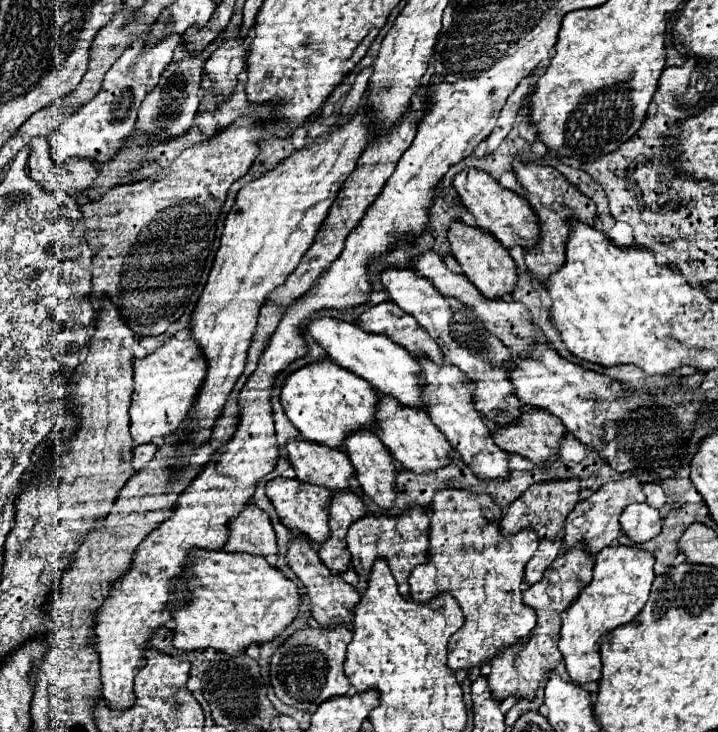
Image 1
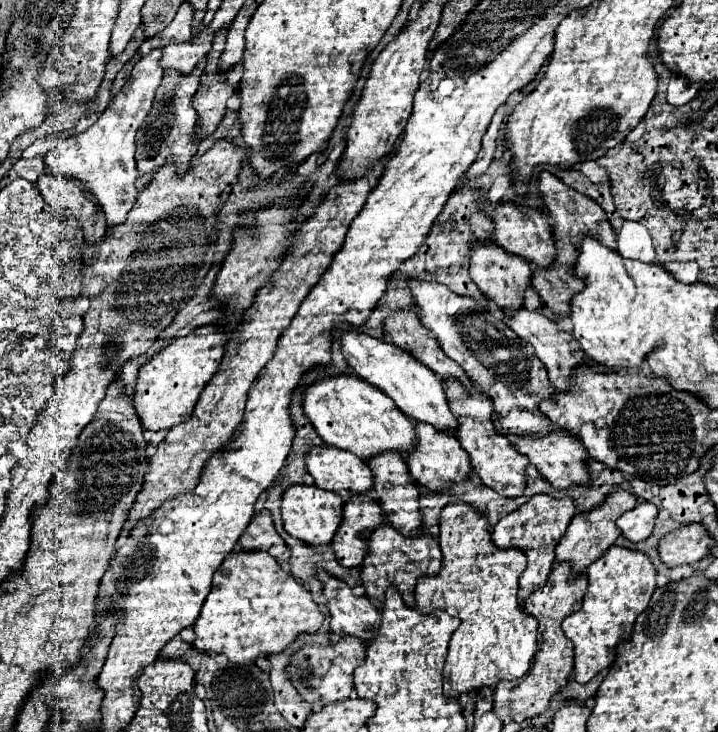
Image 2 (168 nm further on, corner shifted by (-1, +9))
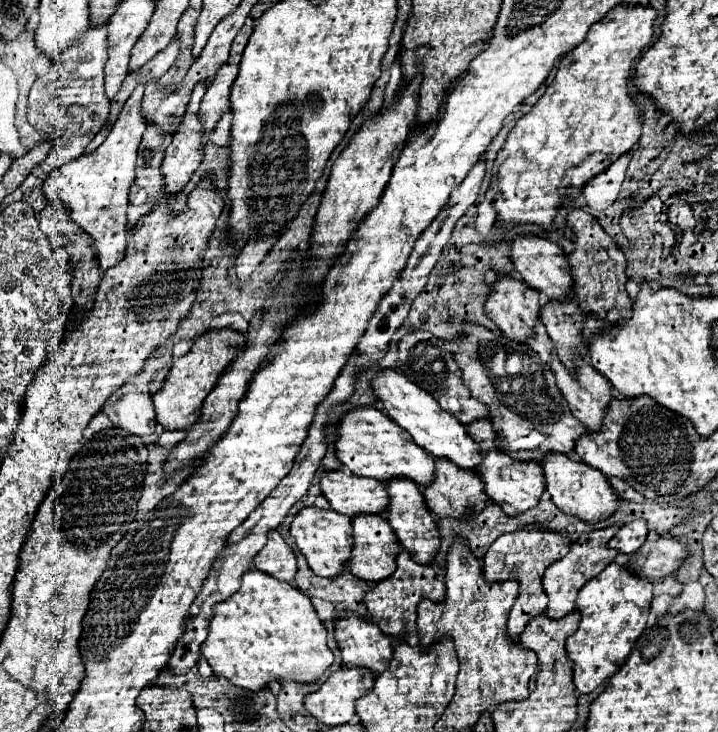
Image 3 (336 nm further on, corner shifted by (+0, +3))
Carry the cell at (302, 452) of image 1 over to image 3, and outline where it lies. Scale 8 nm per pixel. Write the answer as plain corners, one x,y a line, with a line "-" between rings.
343,471
325,473
321,491
337,513
355,517
361,513
383,513
389,507
385,485
369,477
357,477

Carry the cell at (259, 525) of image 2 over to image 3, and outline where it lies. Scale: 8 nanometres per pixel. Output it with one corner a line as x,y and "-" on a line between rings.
273,531
269,533
265,549
261,549
261,553
257,555
255,567
275,579
291,583
297,573
297,559
293,549
283,541
283,537
277,531

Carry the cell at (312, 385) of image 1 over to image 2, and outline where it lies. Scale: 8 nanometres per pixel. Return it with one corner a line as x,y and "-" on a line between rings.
350,373
320,377
318,381
306,385
302,409
326,445
346,449
362,461
368,461
372,455
382,451
406,453
414,445
412,419
404,415
378,387

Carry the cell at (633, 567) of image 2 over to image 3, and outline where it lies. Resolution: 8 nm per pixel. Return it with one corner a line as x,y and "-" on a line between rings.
611,563
597,577
593,577
577,597
577,611
581,613
579,629
567,641
567,657
573,661
573,683
579,693
591,693
629,657
635,641
645,629
649,607
653,599
653,583
637,577
625,567

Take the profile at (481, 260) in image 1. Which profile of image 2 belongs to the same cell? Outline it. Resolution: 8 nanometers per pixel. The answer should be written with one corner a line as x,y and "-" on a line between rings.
474,241
470,249
470,277
478,285
484,297
492,299
500,309
514,311
514,307
522,307
524,289
530,285
530,263
518,255
512,255
498,247
494,241

